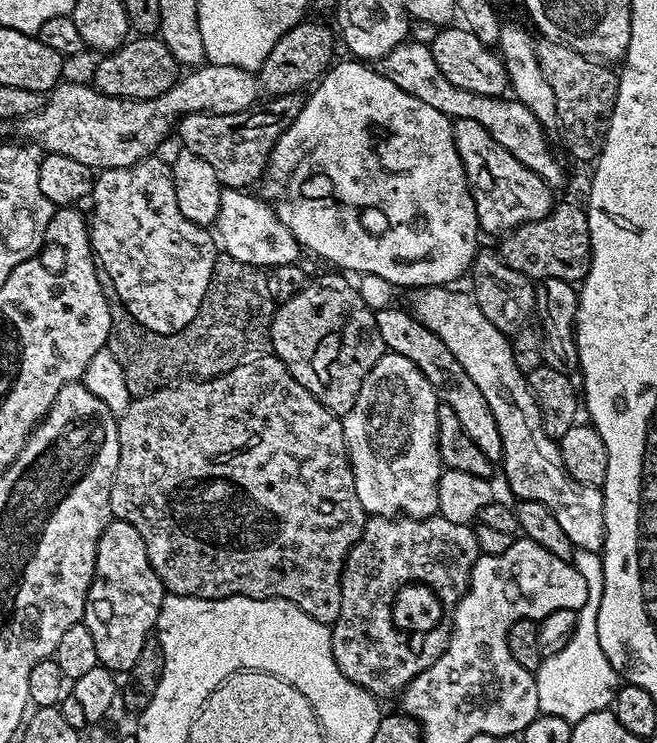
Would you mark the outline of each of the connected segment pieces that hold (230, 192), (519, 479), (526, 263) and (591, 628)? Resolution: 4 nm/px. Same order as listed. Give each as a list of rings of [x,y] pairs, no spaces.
[[[224,188],[221,194],[221,210],[214,223],[218,244],[230,258],[248,264],[251,268],[272,270],[277,264],[295,264],[301,258],[300,244],[290,230],[278,218],[275,208],[259,195],[238,188]]]
[[[437,286],[434,288],[421,288],[415,293],[416,301],[410,305],[416,319],[421,320],[428,329],[446,346],[460,362],[466,374],[474,378],[474,386],[482,390],[494,418],[498,422],[498,430],[504,447],[504,476],[512,487],[512,492],[520,500],[533,500],[542,502],[558,518],[558,526],[566,530],[573,549],[584,552],[599,553],[604,547],[604,493],[599,487],[586,485],[576,481],[564,468],[563,458],[560,456],[560,445],[544,430],[540,406],[536,402],[536,395],[528,384],[527,375],[516,365],[516,353],[512,351],[511,339],[494,324],[490,318],[476,304],[475,295],[464,292],[452,292],[451,287]]]
[[[557,203],[541,220],[513,228],[498,245],[500,257],[514,270],[533,282],[562,279],[571,282],[583,281],[592,265],[592,246],[588,229],[588,214],[576,204]]]
[[[588,599],[579,609],[576,621],[576,633],[570,642],[558,650],[558,654],[544,656],[534,675],[538,686],[540,711],[545,716],[557,716],[570,721],[585,718],[595,711],[613,707],[616,690],[622,683],[622,677],[616,667],[608,660],[598,636],[599,603]]]

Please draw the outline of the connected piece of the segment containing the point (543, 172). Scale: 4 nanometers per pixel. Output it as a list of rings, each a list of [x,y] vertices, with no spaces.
[[[405,42],[389,53],[382,60],[382,71],[390,82],[394,82],[406,94],[414,94],[418,102],[426,102],[426,106],[434,106],[434,110],[442,110],[453,121],[469,120],[478,122],[486,131],[491,132],[495,140],[502,146],[506,146],[514,158],[536,174],[553,190],[559,190],[564,184],[564,168],[560,165],[558,157],[552,153],[552,144],[548,141],[549,134],[538,118],[515,98],[504,96],[483,96],[474,94],[470,90],[462,90],[462,86],[454,86],[442,70],[438,70],[438,62],[434,62],[434,54],[431,47],[424,42],[411,44]]]

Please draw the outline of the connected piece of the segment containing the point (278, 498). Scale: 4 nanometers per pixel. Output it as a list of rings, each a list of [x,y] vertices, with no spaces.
[[[263,354],[259,358],[246,365],[239,365],[236,369],[230,370],[222,376],[212,379],[197,379],[195,382],[180,382],[173,387],[167,387],[150,393],[148,396],[141,396],[133,399],[129,403],[128,411],[123,413],[122,427],[120,429],[120,439],[122,441],[122,455],[120,458],[120,471],[114,481],[114,512],[117,517],[126,522],[130,522],[142,534],[142,538],[148,547],[150,562],[154,570],[164,581],[164,587],[173,596],[197,596],[198,598],[226,598],[227,596],[249,596],[255,600],[271,600],[279,598],[291,600],[293,604],[299,604],[306,614],[310,614],[314,619],[332,626],[340,618],[340,613],[344,610],[344,568],[348,563],[348,556],[352,553],[352,548],[360,541],[360,535],[364,533],[366,523],[366,513],[362,502],[358,500],[358,490],[356,489],[356,478],[352,473],[352,461],[348,456],[348,444],[344,440],[344,421],[337,413],[330,411],[325,404],[306,386],[299,384],[292,372],[281,362],[280,357],[275,354]]]

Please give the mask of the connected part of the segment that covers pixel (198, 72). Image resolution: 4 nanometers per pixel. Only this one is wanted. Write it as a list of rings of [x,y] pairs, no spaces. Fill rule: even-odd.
[[[205,62],[193,67],[192,72],[180,78],[172,89],[160,97],[152,100],[125,100],[118,97],[107,96],[91,83],[67,84],[61,82],[52,89],[47,97],[45,106],[34,114],[23,117],[19,121],[20,132],[33,145],[41,144],[45,153],[57,152],[66,154],[66,158],[75,158],[88,168],[103,170],[106,168],[125,168],[131,164],[139,164],[153,155],[152,152],[168,135],[173,135],[178,121],[199,112],[213,112],[214,114],[238,114],[248,112],[251,104],[262,96],[262,87],[255,71],[238,66],[222,66]]]

